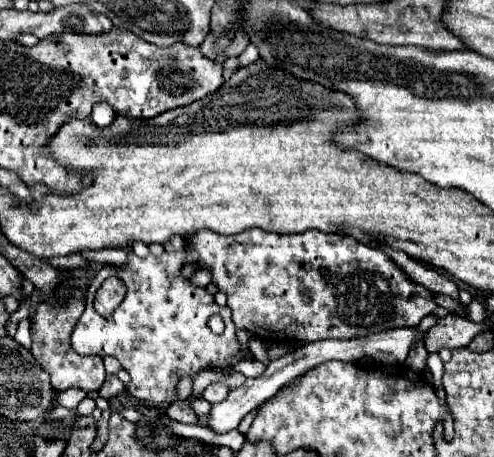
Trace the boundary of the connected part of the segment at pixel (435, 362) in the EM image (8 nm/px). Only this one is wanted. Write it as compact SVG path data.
M430 353L427 359L427 367L433 376L435 388L442 385L442 370L444 370L442 366L444 366L444 362L440 360L438 353Z

